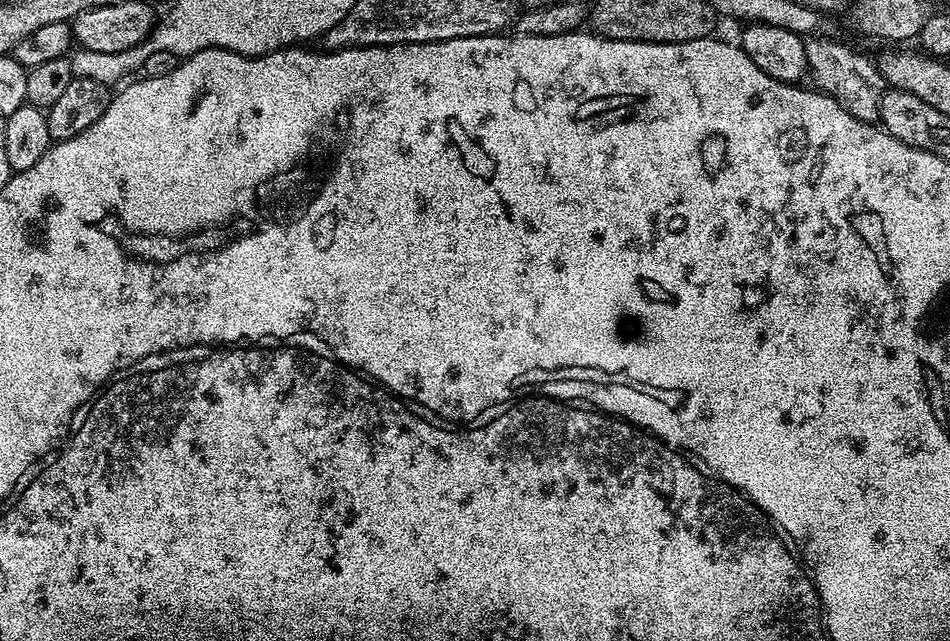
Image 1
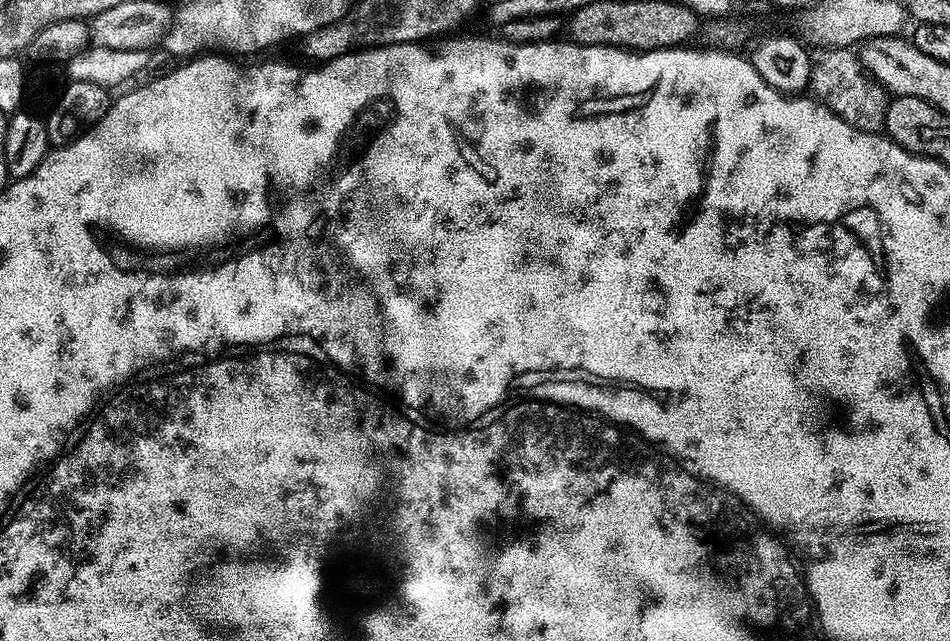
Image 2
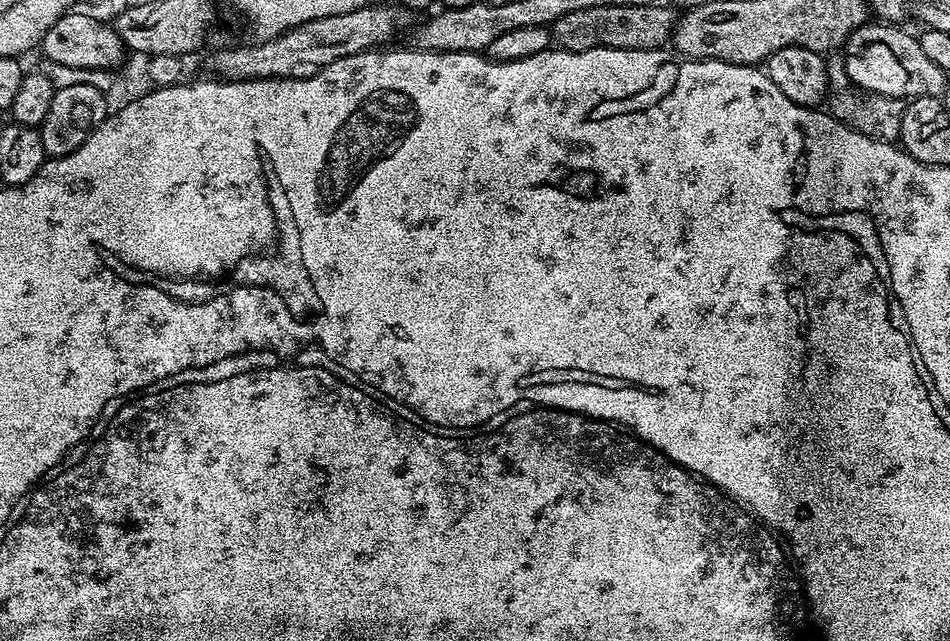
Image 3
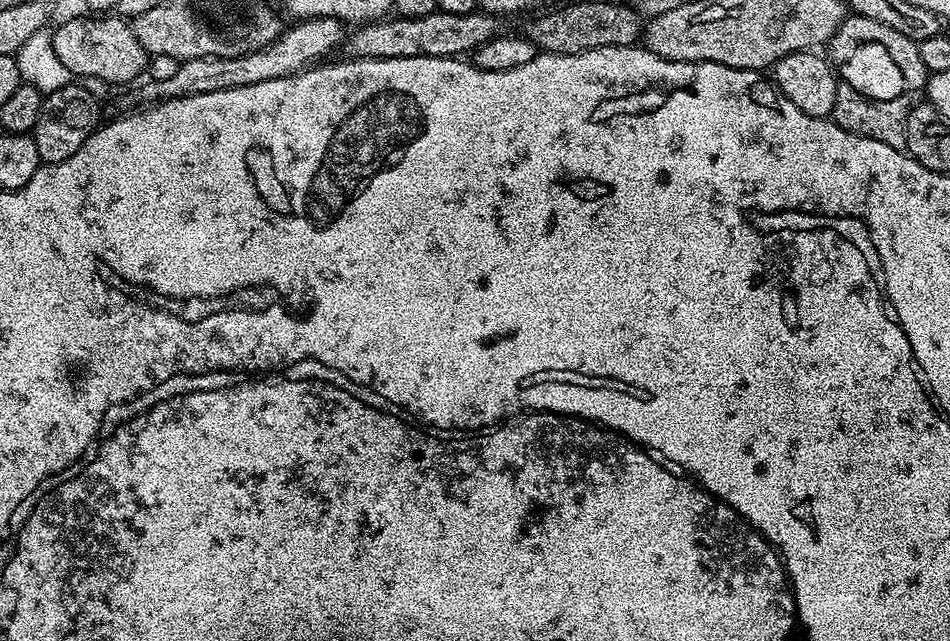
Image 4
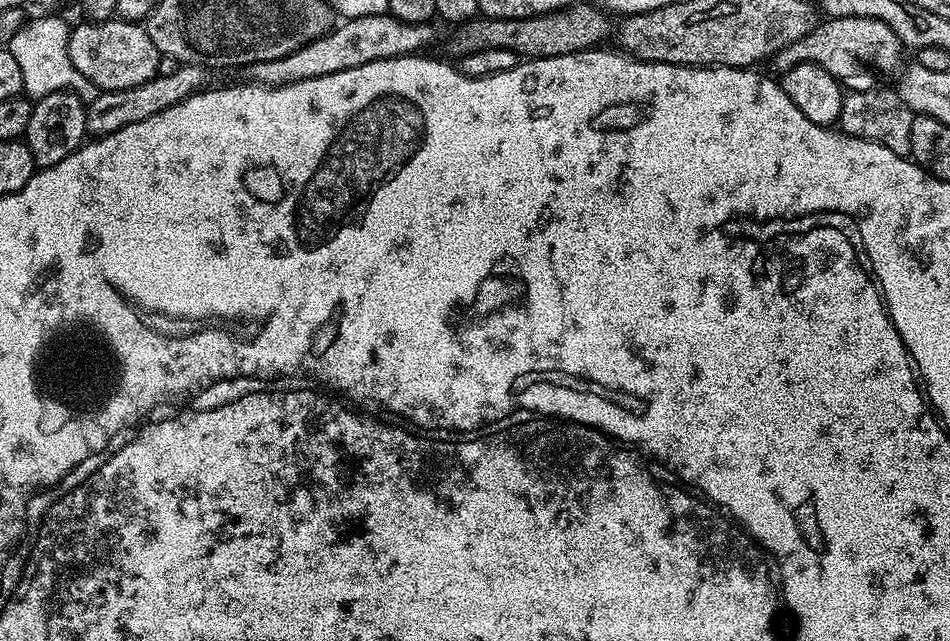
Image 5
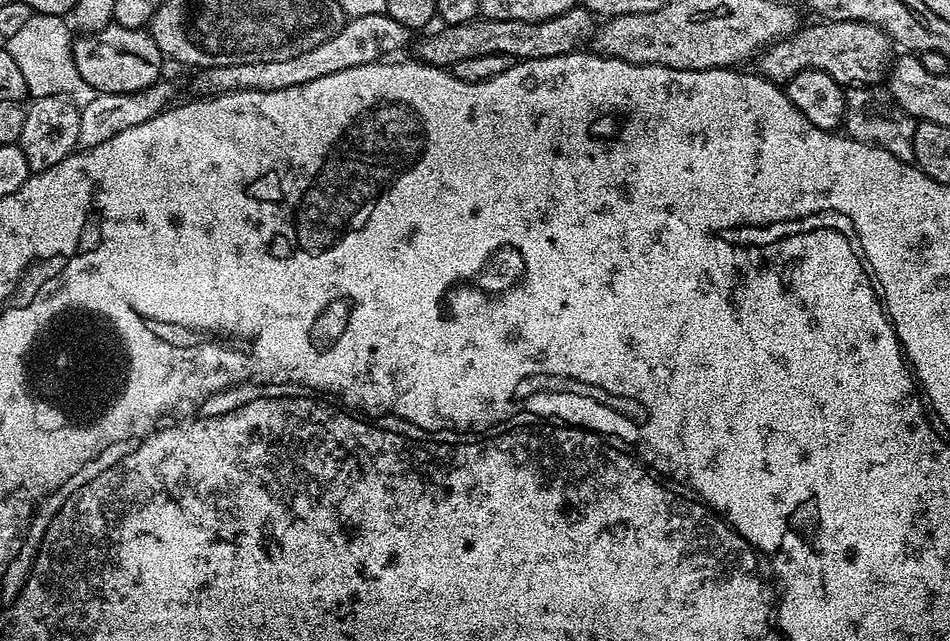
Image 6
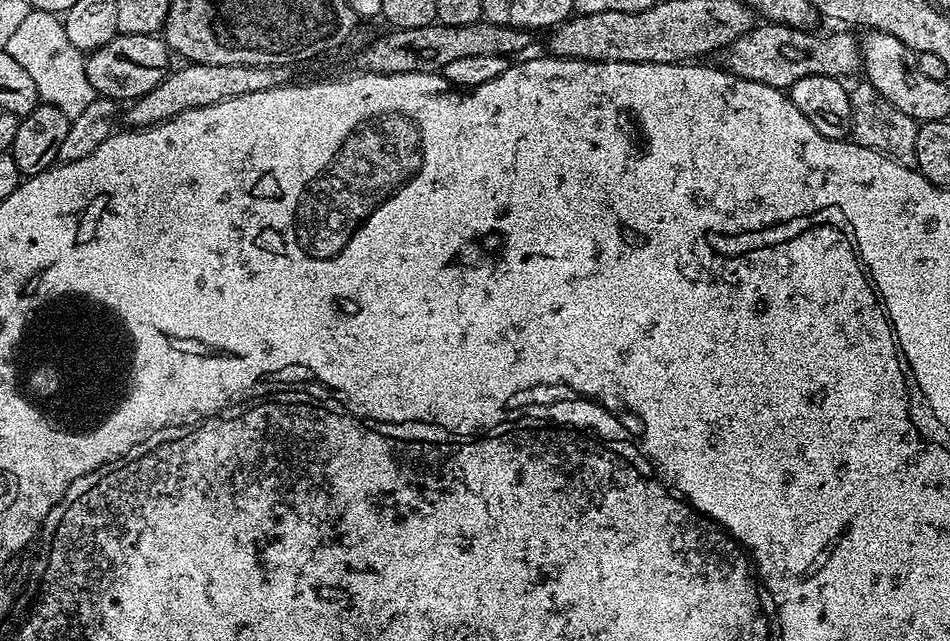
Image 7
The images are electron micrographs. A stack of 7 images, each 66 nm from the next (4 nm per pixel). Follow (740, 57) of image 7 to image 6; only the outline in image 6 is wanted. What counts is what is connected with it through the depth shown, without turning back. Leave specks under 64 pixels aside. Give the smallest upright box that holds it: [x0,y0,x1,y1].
[759,20,893,86]

